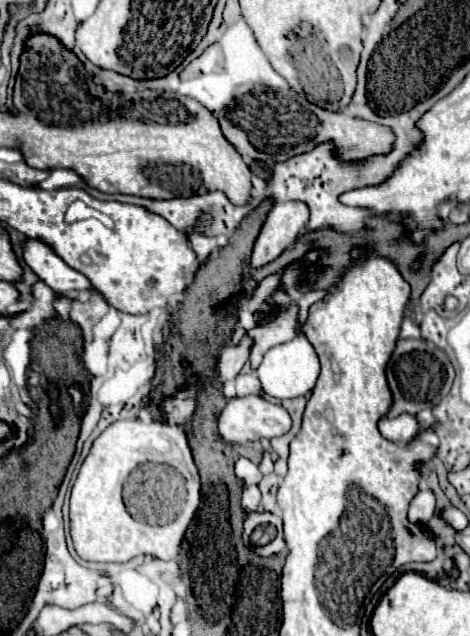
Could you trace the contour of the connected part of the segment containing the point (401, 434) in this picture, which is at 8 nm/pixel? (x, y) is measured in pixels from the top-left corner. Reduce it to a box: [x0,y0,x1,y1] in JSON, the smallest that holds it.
[378,413,420,443]

